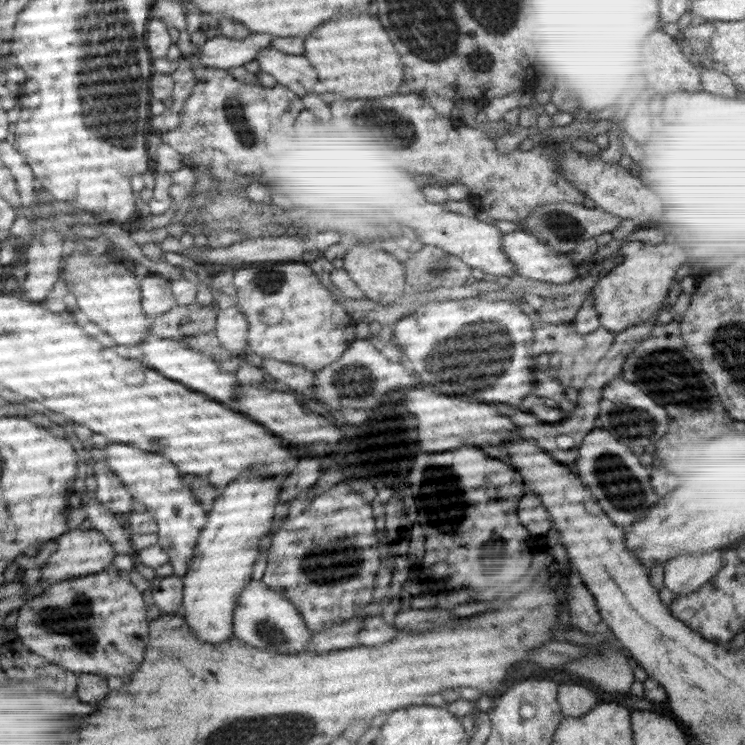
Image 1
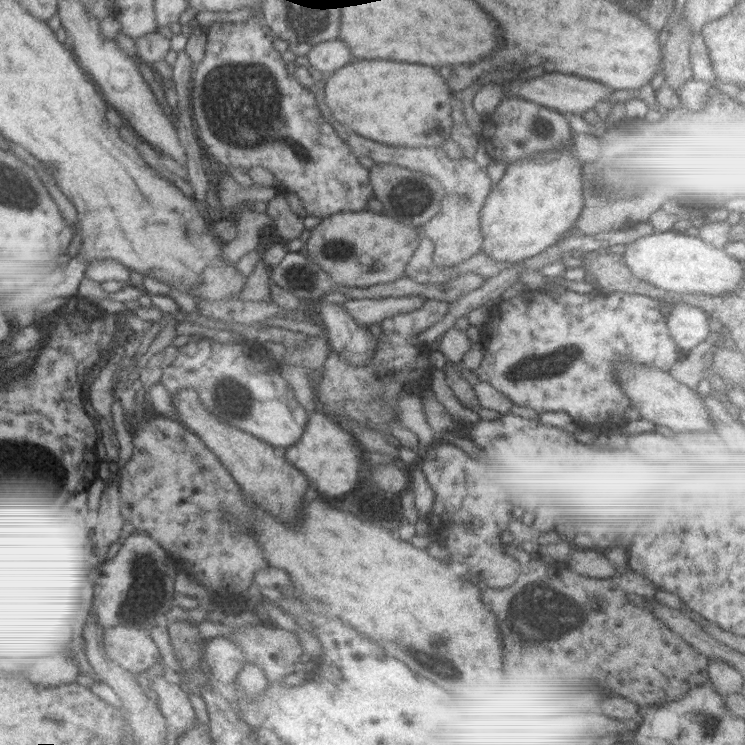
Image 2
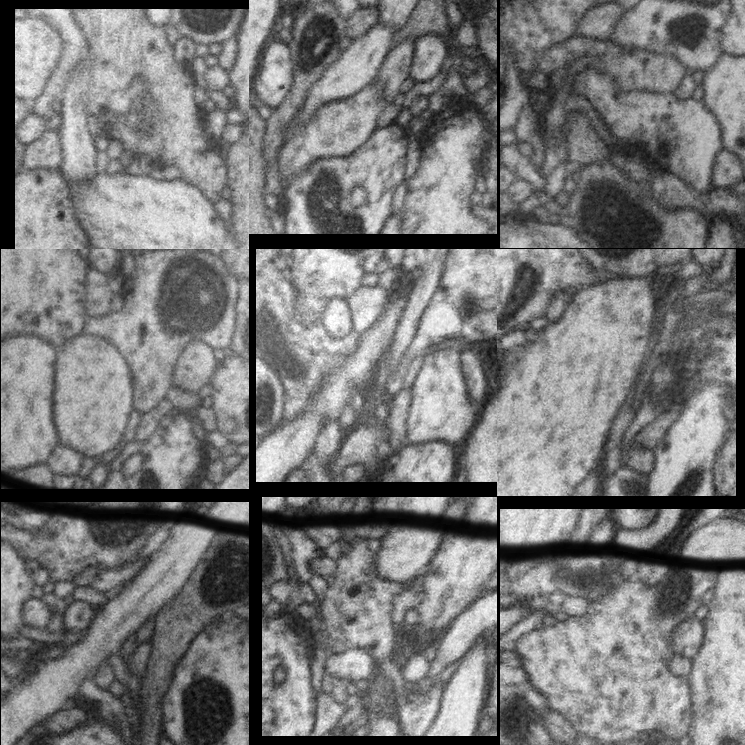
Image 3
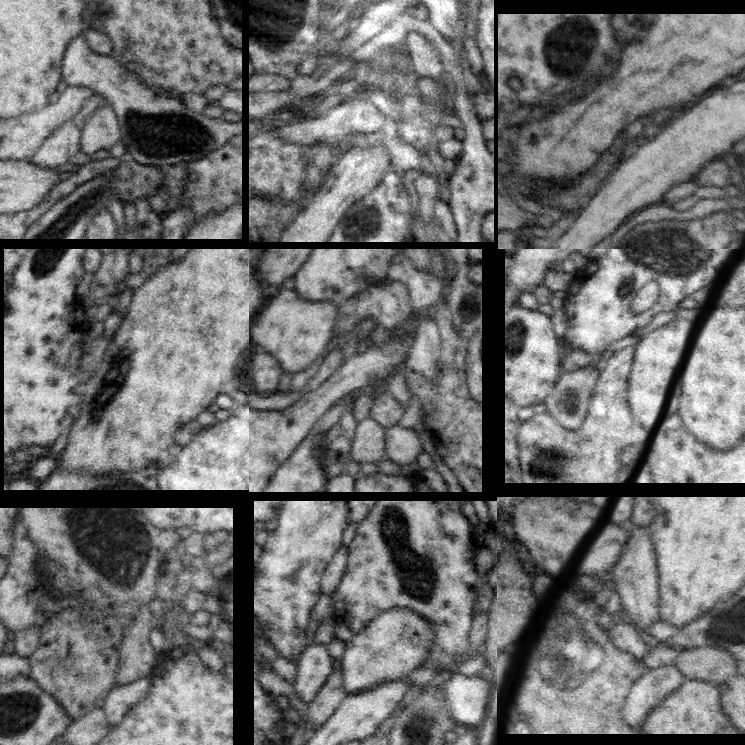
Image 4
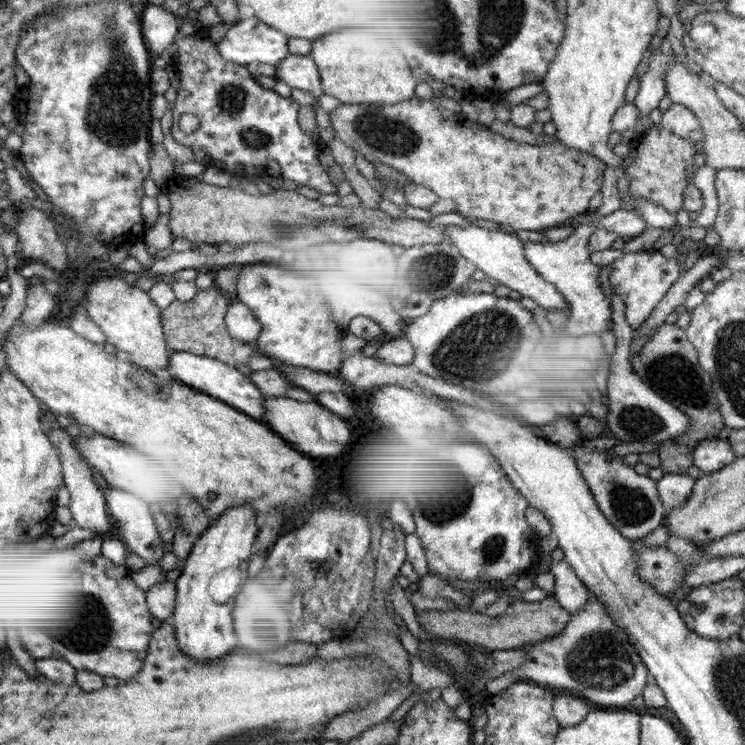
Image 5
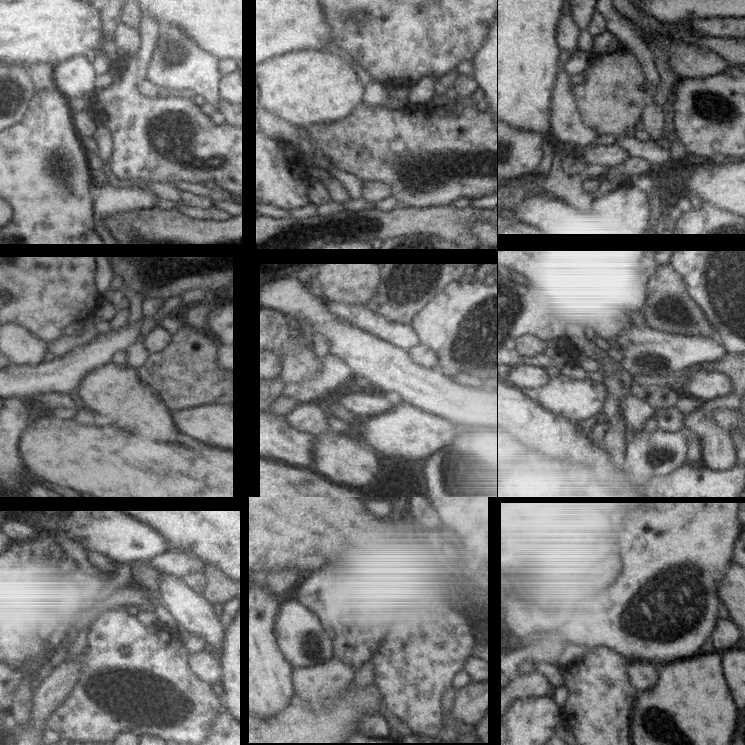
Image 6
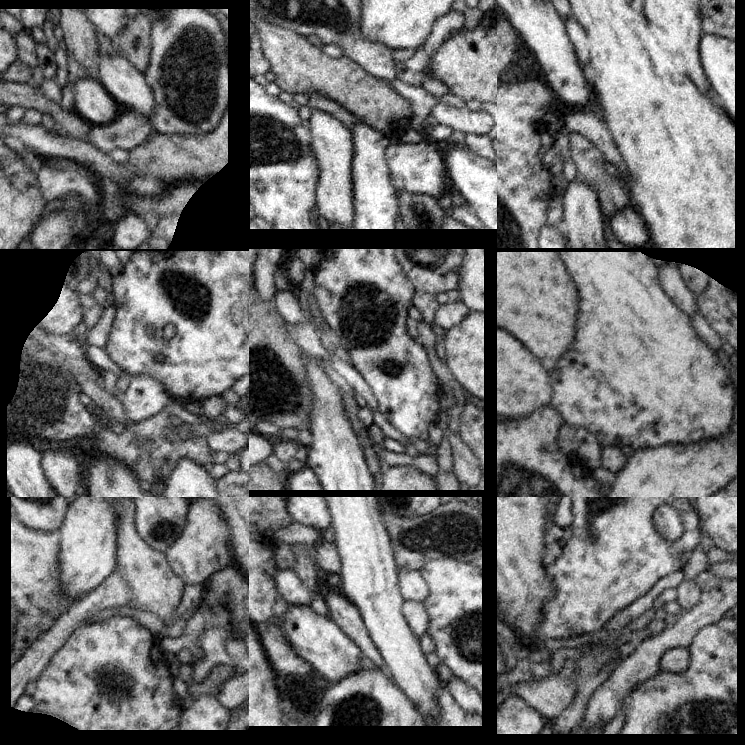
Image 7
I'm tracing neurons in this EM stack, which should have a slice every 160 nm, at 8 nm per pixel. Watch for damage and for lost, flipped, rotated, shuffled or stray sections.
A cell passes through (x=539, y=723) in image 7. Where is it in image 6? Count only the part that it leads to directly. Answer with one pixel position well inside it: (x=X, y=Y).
(x=530, y=722)

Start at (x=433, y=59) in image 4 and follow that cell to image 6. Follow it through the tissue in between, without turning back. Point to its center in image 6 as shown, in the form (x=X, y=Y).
(x=21, y=346)

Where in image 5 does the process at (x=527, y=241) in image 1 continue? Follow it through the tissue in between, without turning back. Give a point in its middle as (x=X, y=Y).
(x=566, y=265)

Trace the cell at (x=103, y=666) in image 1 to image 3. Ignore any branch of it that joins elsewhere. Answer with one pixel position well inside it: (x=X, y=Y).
(x=611, y=675)

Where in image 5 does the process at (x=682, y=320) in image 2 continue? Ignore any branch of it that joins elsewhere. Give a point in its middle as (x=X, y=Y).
(x=641, y=279)

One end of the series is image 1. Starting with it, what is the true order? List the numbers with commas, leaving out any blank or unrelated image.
1, 5, 6, 7, 3, 4, 2

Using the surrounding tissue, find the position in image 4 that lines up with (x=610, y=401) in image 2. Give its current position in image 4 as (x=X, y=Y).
(x=364, y=621)

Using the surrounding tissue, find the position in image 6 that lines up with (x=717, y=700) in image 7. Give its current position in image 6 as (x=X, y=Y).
(x=677, y=567)

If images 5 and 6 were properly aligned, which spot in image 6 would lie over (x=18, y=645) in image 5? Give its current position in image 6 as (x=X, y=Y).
(x=79, y=731)

